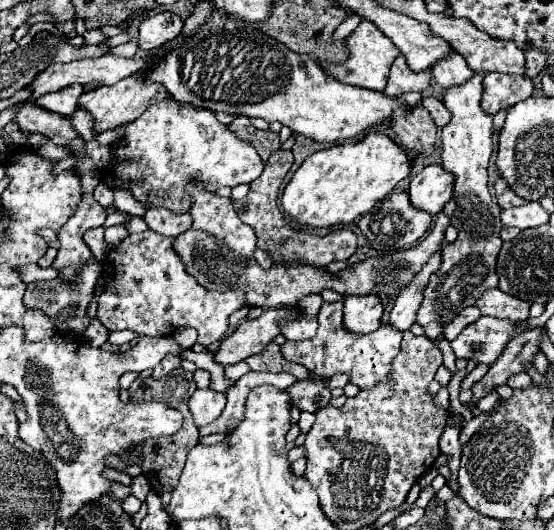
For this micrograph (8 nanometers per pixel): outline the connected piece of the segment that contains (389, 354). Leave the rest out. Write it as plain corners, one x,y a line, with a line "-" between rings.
343,300
323,302
319,312
319,330
315,338
303,342
285,342
281,346
281,354
285,360
303,364
315,376
335,376
349,374
351,382
361,390
371,388
377,380
385,380
389,376
389,364
399,352
401,332
391,326
381,326
375,334
353,334
343,326

